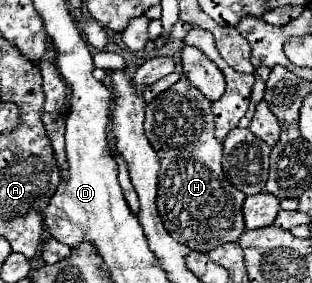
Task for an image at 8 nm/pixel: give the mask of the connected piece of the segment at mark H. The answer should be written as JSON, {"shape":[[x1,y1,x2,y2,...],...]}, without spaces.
{"shape":[[189,85,189,97,171,97,171,101,151,101,145,105,145,133,161,159,161,169,157,177,159,217,175,241,187,245,193,251,203,251,203,253,207,253,217,245,237,241,239,235,245,231,245,223,241,217,241,205,245,193,241,193,231,183,227,183,221,169,223,145,221,141,215,139,213,129,215,125,211,115,211,101,205,99,205,95,197,91,193,85]]}

